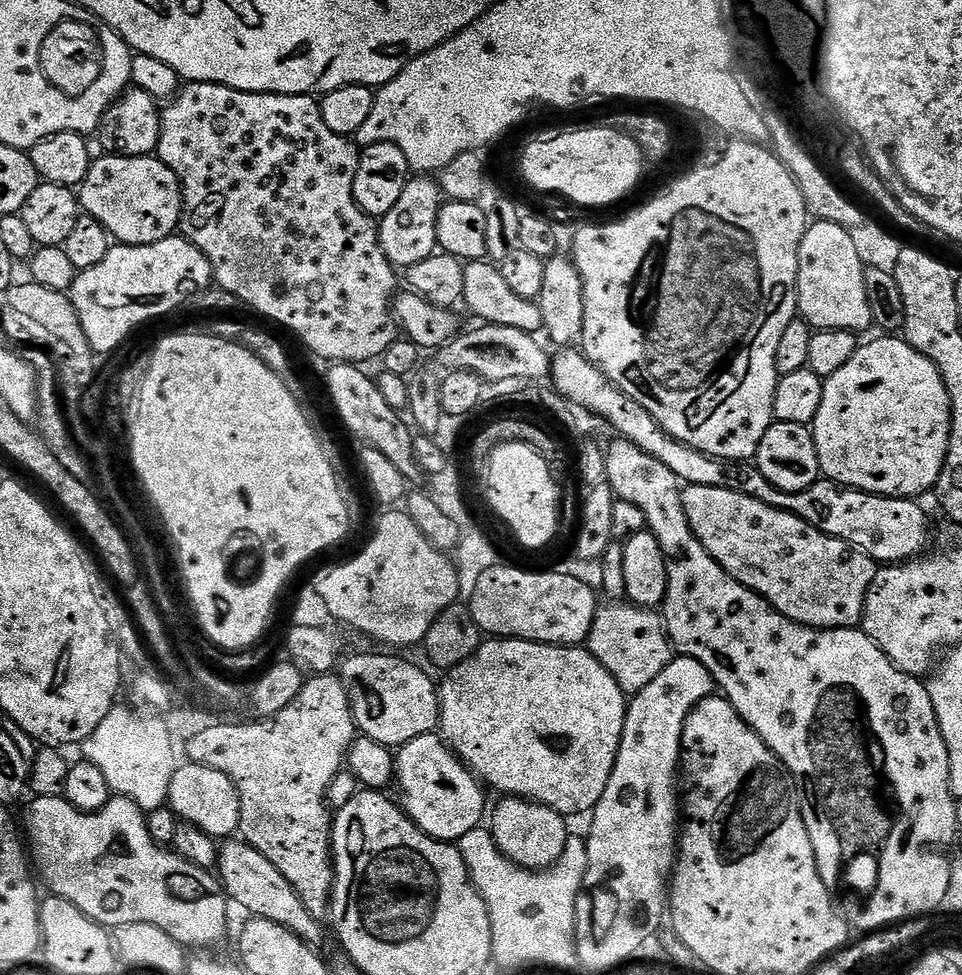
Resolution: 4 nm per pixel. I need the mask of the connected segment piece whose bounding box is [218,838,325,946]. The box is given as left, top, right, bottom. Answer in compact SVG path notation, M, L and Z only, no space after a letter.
M232 838L227 841L228 844L219 849L218 852L218 879L231 903L240 908L245 908L252 918L278 922L278 926L286 926L298 938L302 938L307 944L320 946L324 940L325 925L302 906L294 886L282 878L282 873L266 854L258 854L254 846L244 843L243 839Z

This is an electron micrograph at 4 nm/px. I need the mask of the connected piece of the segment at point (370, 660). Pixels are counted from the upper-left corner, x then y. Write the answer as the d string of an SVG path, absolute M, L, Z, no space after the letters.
M364 652L361 656L352 656L347 660L348 657L339 665L338 675L348 691L356 727L363 735L374 738L374 742L398 750L406 742L414 742L414 738L422 738L422 734L430 734L439 729L438 684L435 679L432 681L418 665L411 664L408 660L399 660L396 656L375 656L372 652Z

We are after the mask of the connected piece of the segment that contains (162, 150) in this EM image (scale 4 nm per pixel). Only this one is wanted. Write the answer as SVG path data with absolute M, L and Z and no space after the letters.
M185 83L160 113L160 141L155 155L167 168L174 170L180 180L184 190L184 215L178 232L185 240L198 246L202 254L206 254L215 287L236 295L245 309L253 308L258 315L289 328L314 355L321 356L327 362L364 366L367 360L379 361L385 350L398 339L394 311L394 301L398 295L398 269L388 261L382 250L377 221L366 215L354 198L354 174L360 152L349 137L334 134L334 130L322 122L320 100L315 95L283 96L277 92L243 92L221 84Z

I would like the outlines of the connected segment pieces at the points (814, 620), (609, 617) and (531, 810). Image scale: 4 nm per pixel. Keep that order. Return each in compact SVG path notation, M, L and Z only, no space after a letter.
M690 484L682 491L682 506L686 510L686 522L690 522L690 530L694 530L698 542L702 542L702 546L706 546L710 558L714 558L714 562L718 562L718 566L722 566L722 570L726 570L726 574L733 576L742 586L746 586L750 591L760 595L763 600L770 602L770 606L774 606L774 610L786 614L786 618L811 628L854 628L863 621L866 594L870 590L878 571L876 561L868 557L865 552L851 548L846 542L842 542L830 534L822 534L822 530L802 522L802 518L798 518L794 514L771 508L766 506L766 502L758 502L758 498L746 498L746 494L738 494L734 490L718 490L710 486Z
M604 602L597 607L596 617L586 641L586 647L618 682L626 694L646 690L674 658L674 649L664 627L664 617L659 611L640 608L631 602Z
M508 796L496 809L491 809L490 831L498 850L520 868L548 868L562 858L562 850L566 850L566 842L570 835L569 821L559 812L544 804L536 804L532 800L522 800L518 796Z

